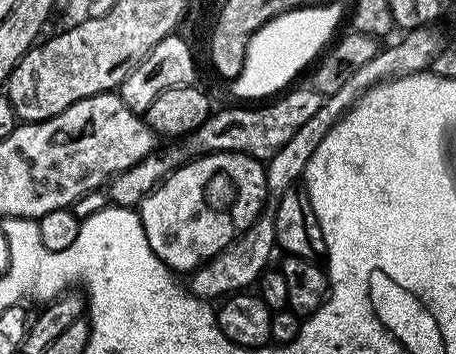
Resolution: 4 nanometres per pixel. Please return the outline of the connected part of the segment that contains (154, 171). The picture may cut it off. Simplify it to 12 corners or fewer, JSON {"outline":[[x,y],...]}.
{"outline":[[313,85],[265,104],[215,109],[181,144],[110,179],[109,201],[137,208],[190,159],[268,160],[320,109]]}

